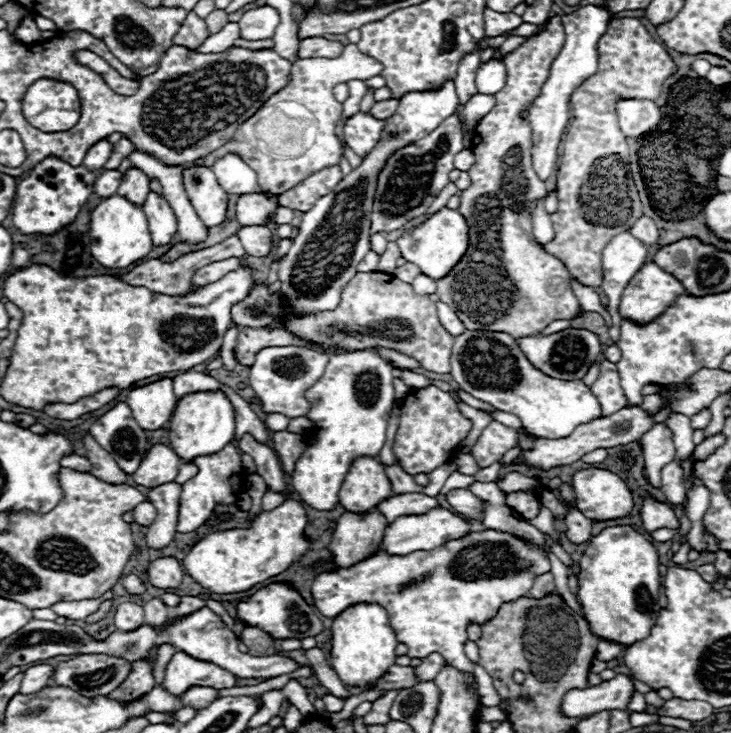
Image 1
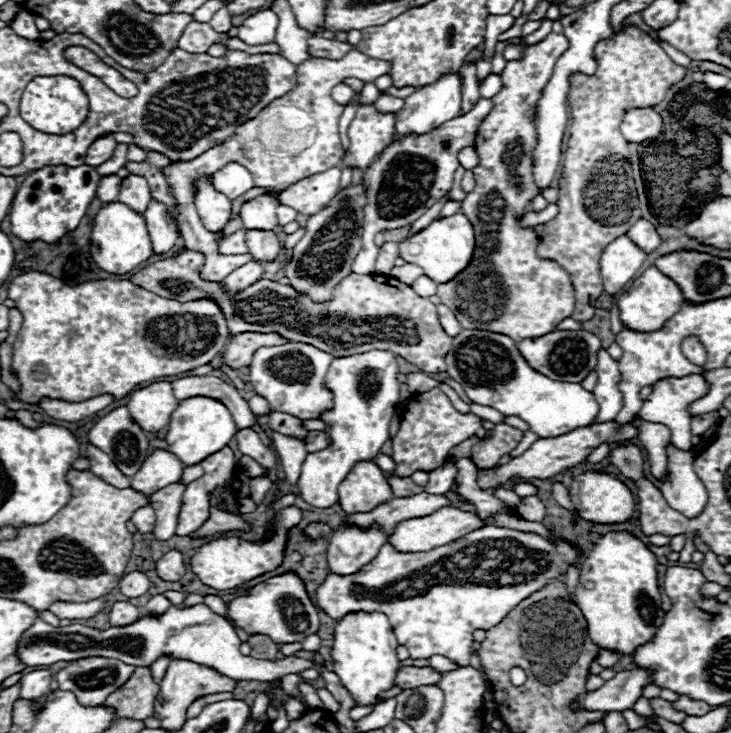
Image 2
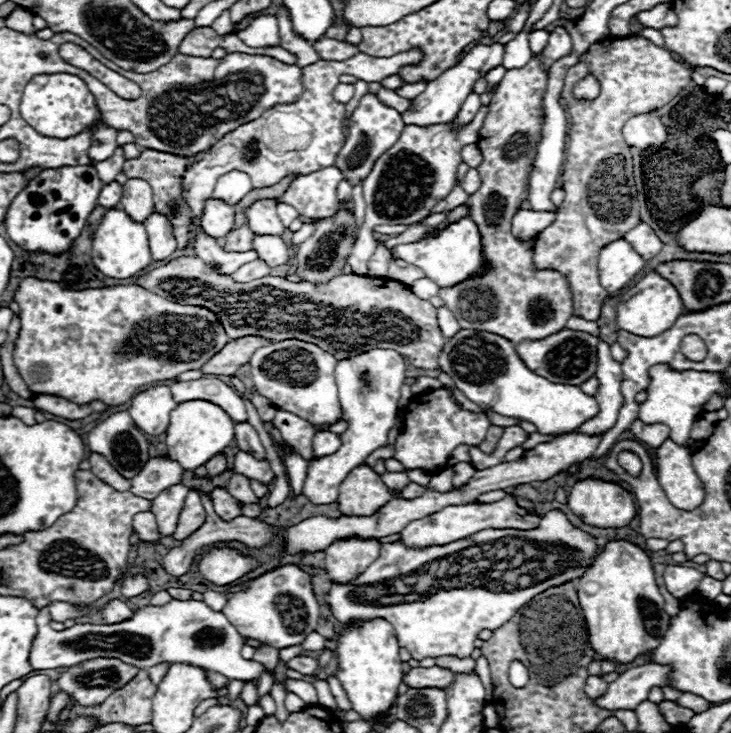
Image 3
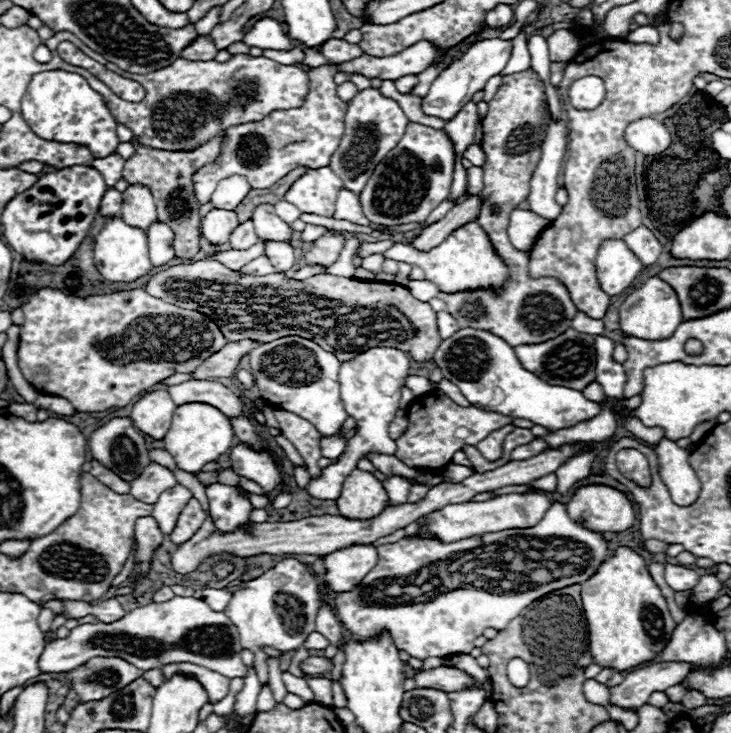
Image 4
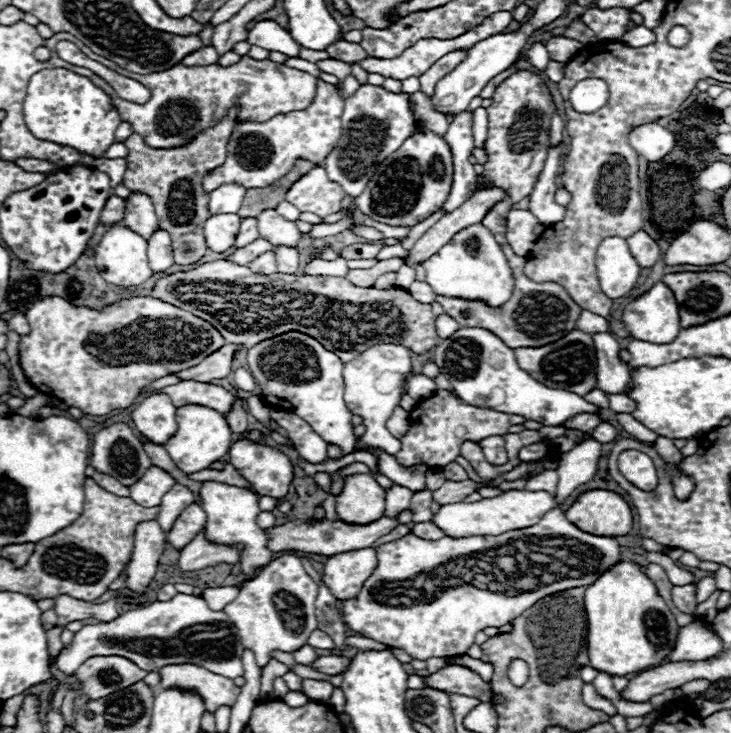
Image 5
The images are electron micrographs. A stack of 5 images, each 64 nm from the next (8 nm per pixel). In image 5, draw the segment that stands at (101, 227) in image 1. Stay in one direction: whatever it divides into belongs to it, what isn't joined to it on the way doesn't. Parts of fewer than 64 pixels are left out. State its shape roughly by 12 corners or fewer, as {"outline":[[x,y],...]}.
{"outline":[[116,224],[100,240],[96,268],[124,288],[152,276],[148,242]]}

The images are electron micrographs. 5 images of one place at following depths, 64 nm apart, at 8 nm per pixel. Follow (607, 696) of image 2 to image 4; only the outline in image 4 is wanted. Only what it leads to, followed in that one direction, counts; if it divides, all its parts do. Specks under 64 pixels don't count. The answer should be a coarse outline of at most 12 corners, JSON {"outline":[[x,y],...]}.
{"outline":[[650,664],[610,688],[612,704],[642,706],[682,684],[692,664]]}

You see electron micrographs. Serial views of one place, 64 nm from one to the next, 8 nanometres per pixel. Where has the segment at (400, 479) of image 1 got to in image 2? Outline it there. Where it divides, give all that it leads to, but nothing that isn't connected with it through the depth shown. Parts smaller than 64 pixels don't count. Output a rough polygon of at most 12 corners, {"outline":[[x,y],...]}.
{"outline":[[390,478],[396,498],[420,494],[424,488],[410,478]]}

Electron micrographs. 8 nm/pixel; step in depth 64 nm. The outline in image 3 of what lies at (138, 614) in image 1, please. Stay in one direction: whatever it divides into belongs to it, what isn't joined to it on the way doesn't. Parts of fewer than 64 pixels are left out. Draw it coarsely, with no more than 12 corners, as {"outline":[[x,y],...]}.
{"outline":[[112,600],[100,610],[106,624],[132,616],[122,600]]}

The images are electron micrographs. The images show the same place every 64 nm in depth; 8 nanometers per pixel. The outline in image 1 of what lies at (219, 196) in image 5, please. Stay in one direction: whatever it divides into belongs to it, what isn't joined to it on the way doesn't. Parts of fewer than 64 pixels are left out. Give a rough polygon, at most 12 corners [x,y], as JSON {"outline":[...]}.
{"outline":[[236,154],[214,164],[228,194],[260,192],[256,172]]}

